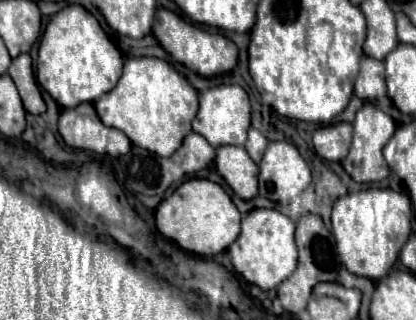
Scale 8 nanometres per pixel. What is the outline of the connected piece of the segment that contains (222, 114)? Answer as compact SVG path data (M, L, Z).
M221 84L205 90L199 96L199 112L193 120L193 132L199 132L215 148L223 144L243 146L247 140L249 120L251 120L251 106L247 92L237 84Z

